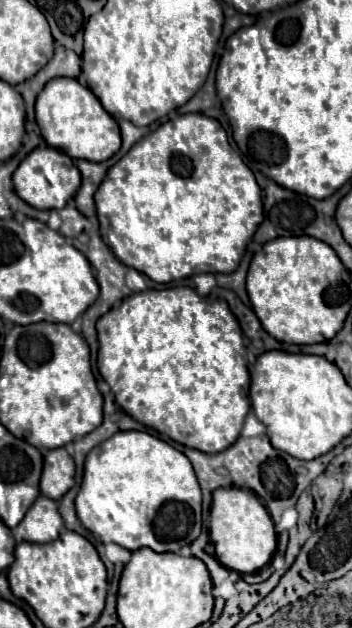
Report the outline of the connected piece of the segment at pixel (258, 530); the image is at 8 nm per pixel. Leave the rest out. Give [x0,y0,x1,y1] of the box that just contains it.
[209,486,277,574]

